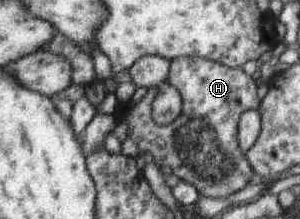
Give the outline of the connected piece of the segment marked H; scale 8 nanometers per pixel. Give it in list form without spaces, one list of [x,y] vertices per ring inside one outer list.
[[[179,57],[170,61],[172,64],[169,69],[169,82],[166,84],[179,94],[182,102],[180,115],[169,124],[157,124],[152,115],[152,106],[153,99],[158,97],[158,90],[148,89],[147,96],[128,114],[128,135],[136,142],[139,153],[149,152],[157,166],[169,166],[177,178],[194,186],[199,196],[227,198],[229,194],[241,190],[249,182],[249,178],[254,176],[254,172],[249,168],[248,159],[243,158],[243,154],[239,152],[236,126],[239,115],[244,110],[259,108],[257,88],[253,80],[241,72],[241,67],[229,68],[199,57]]]

